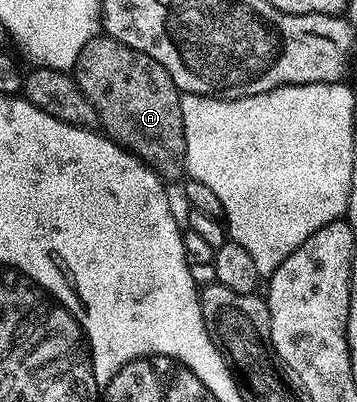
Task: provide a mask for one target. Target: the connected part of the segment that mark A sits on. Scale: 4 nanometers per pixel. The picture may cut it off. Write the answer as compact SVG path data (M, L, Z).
M96 36L80 48L72 77L80 92L88 96L92 108L96 108L101 129L109 137L151 166L159 178L183 177L186 141L180 112L182 94L162 65L156 64L152 56L128 48L128 44L120 44L115 38Z

